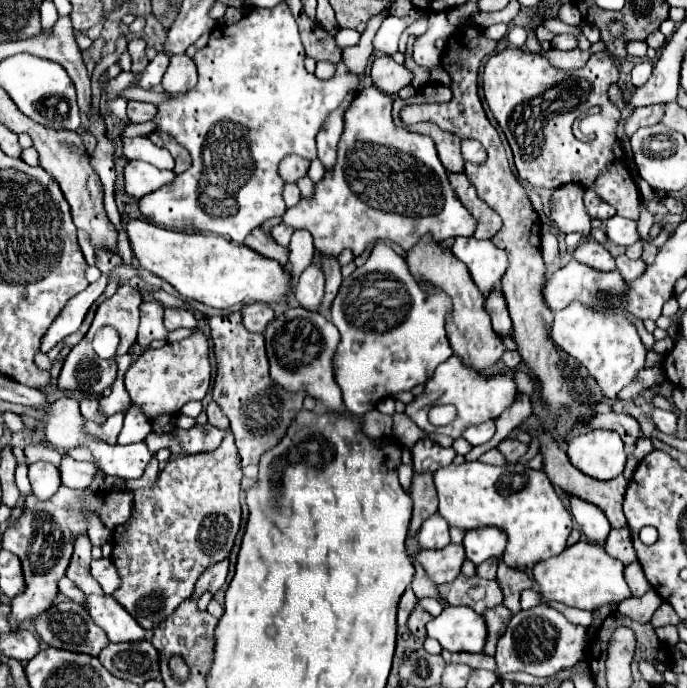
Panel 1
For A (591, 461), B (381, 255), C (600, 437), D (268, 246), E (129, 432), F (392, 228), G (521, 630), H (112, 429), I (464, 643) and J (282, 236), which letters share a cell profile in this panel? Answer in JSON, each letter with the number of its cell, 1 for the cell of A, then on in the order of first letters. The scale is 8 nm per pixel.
{"A":1,"B":2,"C":1,"D":3,"E":4,"F":5,"G":6,"H":7,"I":8,"J":9}

